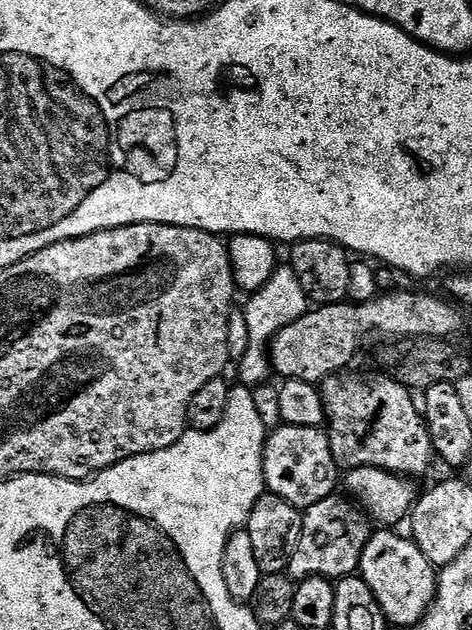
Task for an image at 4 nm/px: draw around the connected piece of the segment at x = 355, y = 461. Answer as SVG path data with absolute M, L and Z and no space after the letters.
M343 372L320 383L334 462L343 471L376 468L417 480L436 462L434 445L411 387L386 374Z

